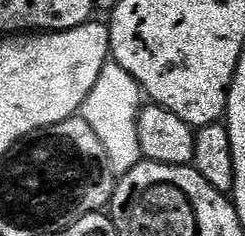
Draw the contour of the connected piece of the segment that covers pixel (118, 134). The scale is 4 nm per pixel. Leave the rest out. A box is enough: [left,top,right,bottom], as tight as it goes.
[80,63,144,175]

